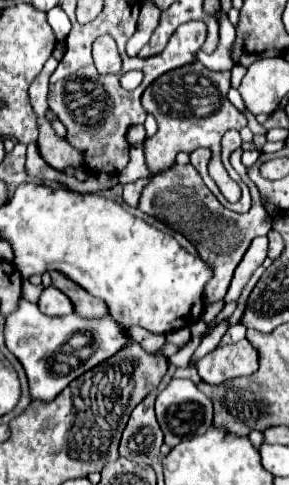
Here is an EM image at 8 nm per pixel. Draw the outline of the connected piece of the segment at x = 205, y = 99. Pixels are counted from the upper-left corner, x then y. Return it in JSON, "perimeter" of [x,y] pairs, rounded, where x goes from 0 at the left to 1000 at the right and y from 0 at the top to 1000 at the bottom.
{"perimeter":[[[689,128],[661,132],[661,136],[633,136],[633,140],[606,140],[599,148],[578,148],[571,157],[550,157],[488,198],[488,214],[502,223],[502,231],[529,235],[543,256],[550,256],[550,268],[529,285],[516,285],[502,293],[502,338],[522,355],[516,367],[488,367],[488,371],[467,371],[467,375],[446,375],[433,379],[433,392],[426,392],[426,412],[446,421],[446,425],[474,425],[481,416],[481,404],[488,404],[488,392],[509,384],[509,375],[536,363],[536,359],[557,359],[564,351],[585,351],[599,338],[606,338],[606,322],[619,313],[668,313],[675,305],[723,305],[737,313],[758,313],[765,305],[765,285],[785,268],[813,264],[813,268],[834,268],[855,260],[855,243],[785,206],[785,186],[792,186],[792,148],[765,148],[765,153],[744,153],[730,144],[716,144],[709,136],[689,136]]]}

